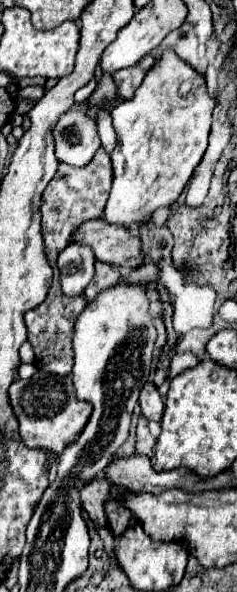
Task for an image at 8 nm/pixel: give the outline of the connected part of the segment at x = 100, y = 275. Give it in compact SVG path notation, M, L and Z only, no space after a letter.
M97 261L97 263L95 263L95 277L93 277L93 281L87 285L87 289L85 289L85 299L87 299L87 303L95 301L101 291L105 291L105 289L117 285L119 279L121 279L119 269L109 267L109 265Z

